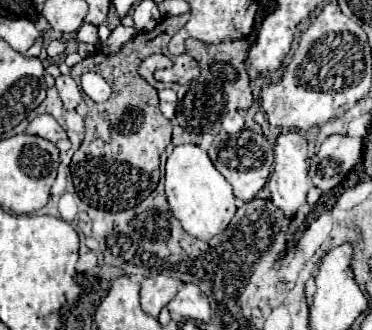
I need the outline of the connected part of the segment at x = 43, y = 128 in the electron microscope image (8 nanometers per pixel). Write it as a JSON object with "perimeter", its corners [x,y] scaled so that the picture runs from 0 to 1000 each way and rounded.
{"perimeter":[[[113,345],[113,352],[97,352],[75,388],[70,388],[75,406],[97,406],[108,418],[124,418],[134,430],[156,430],[167,418],[177,418],[177,400],[172,388],[134,352],[134,345]]]}

